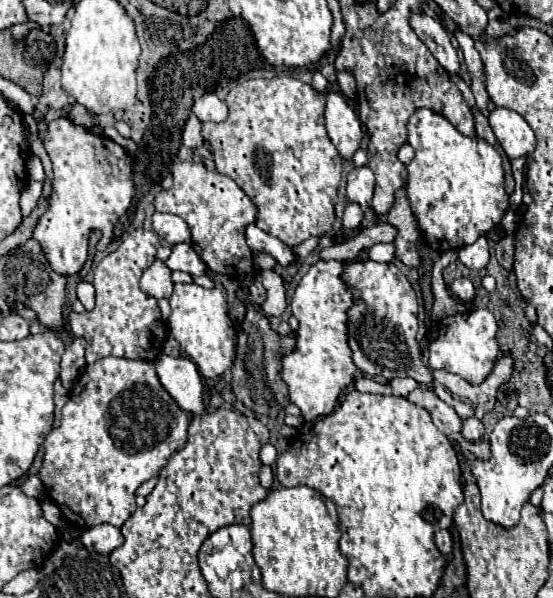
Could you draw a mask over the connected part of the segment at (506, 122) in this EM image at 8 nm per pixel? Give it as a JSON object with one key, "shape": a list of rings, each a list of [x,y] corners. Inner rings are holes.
{"shape":[[[500,107],[500,109],[494,109],[488,119],[496,139],[500,141],[504,153],[510,159],[530,155],[536,149],[534,131],[516,111]]]}

